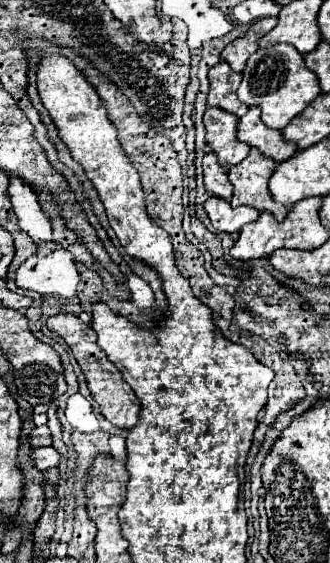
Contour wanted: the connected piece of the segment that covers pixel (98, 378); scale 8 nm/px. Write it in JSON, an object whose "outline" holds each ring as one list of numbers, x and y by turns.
{"outline":[[60,313,60,315,50,317,46,325,50,331,58,333,68,343,68,347,72,349,72,353,74,353,74,357,76,357,76,361,78,361,84,377,86,377,92,399,100,405,102,415,116,427,132,429,140,419,140,401,134,395,134,391,124,383,122,375,118,375,118,369,108,361,106,353,102,353,102,349,98,349,96,331,88,323,82,323,78,317,68,315,68,313]]}

